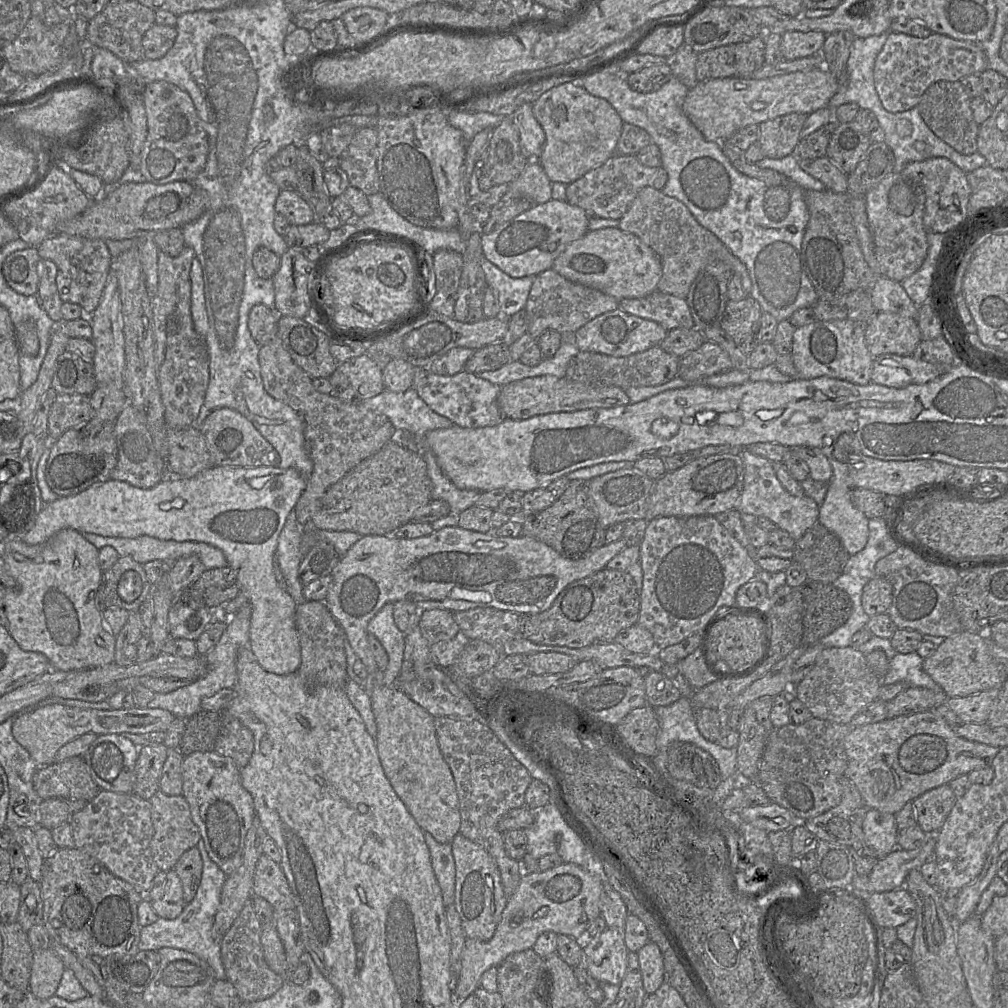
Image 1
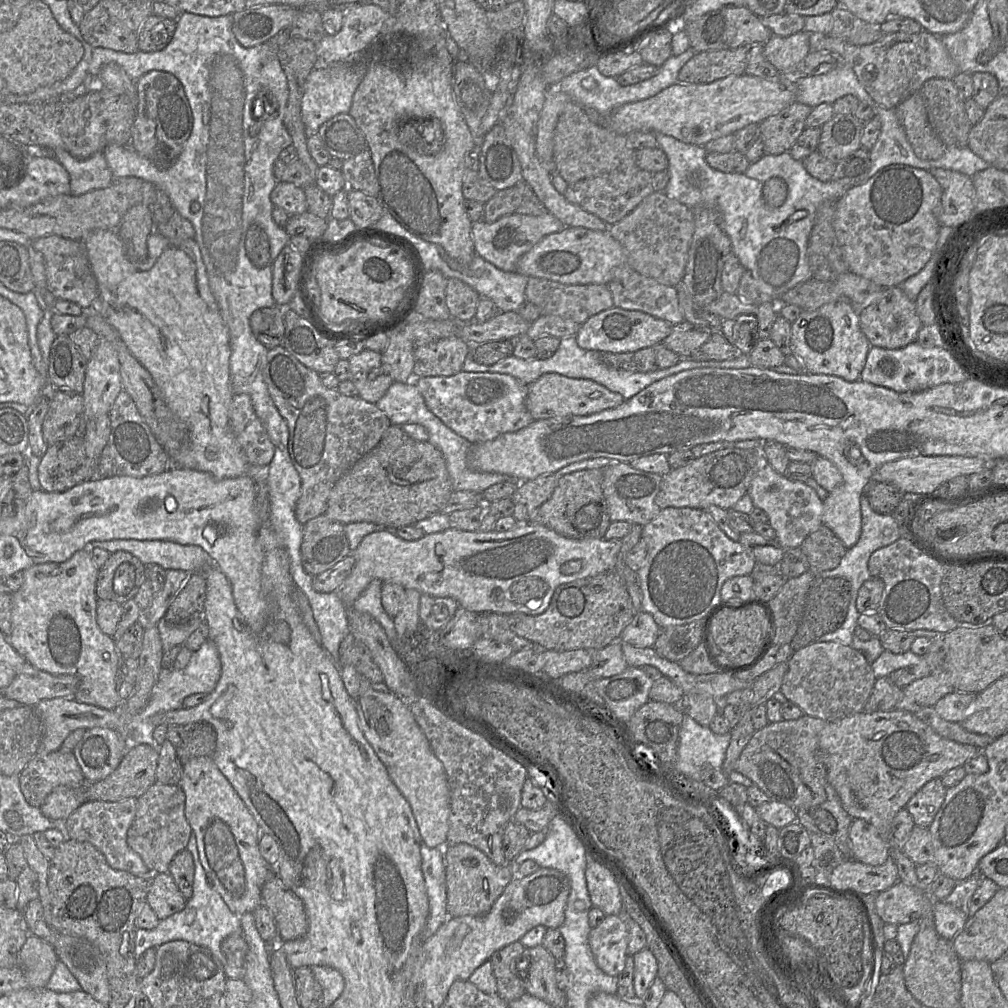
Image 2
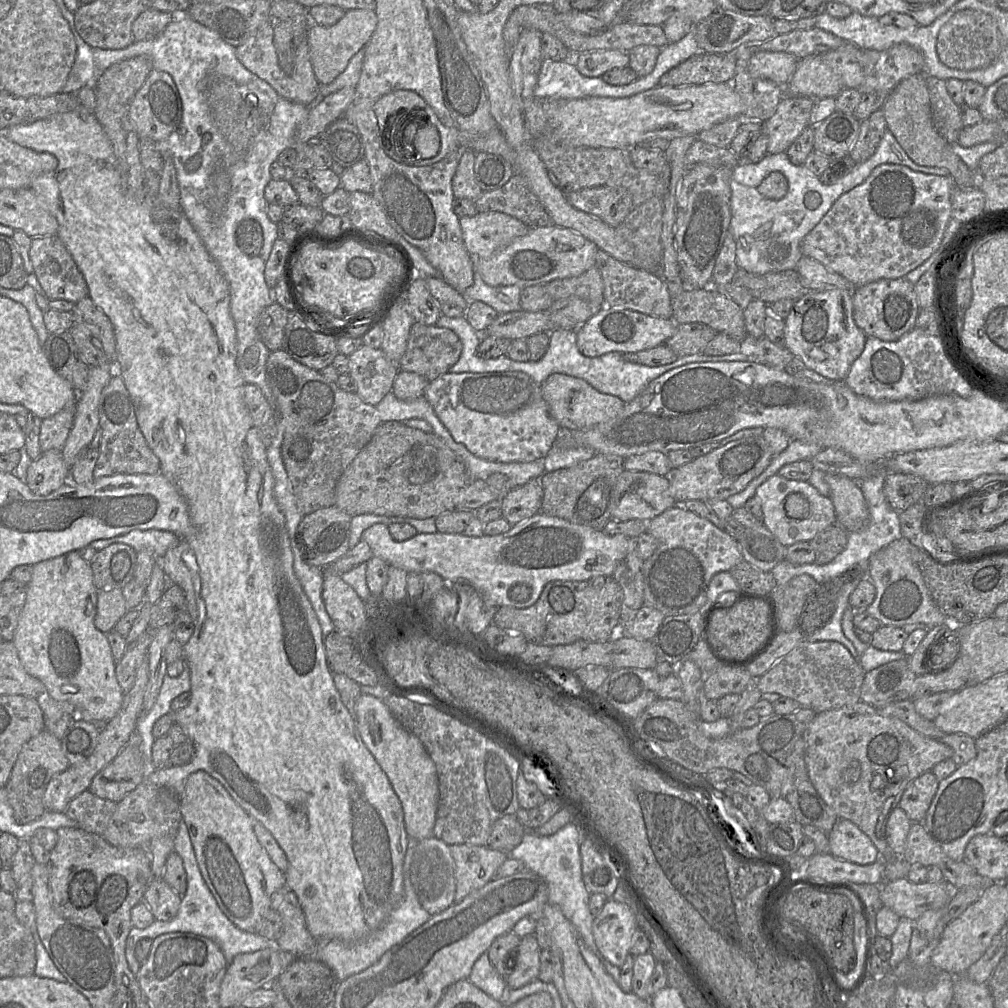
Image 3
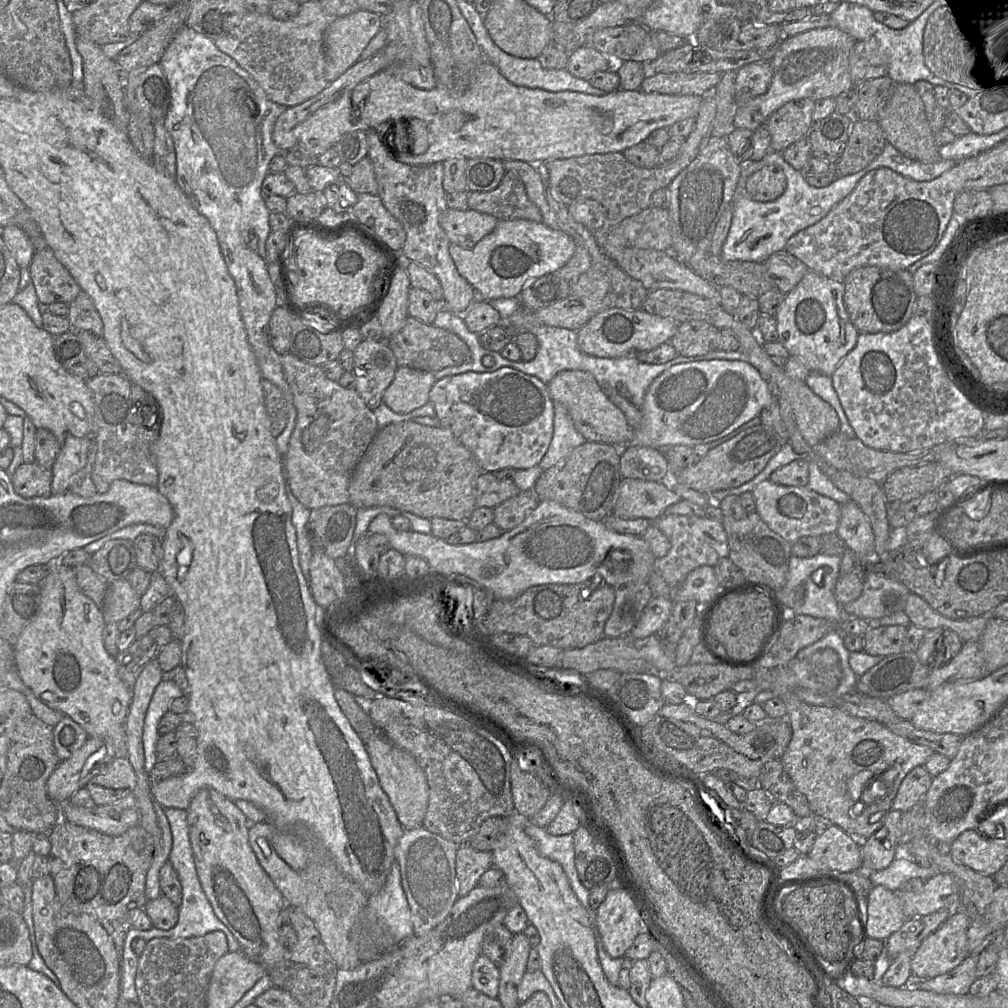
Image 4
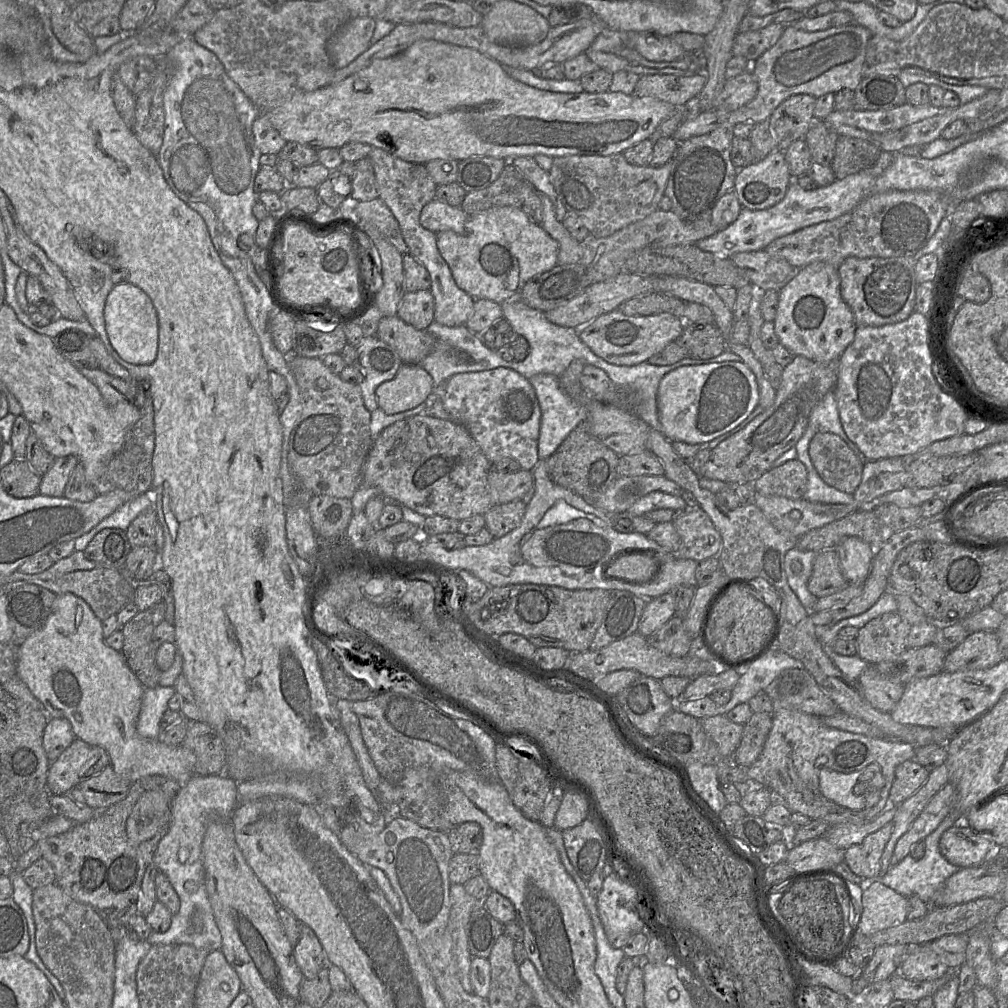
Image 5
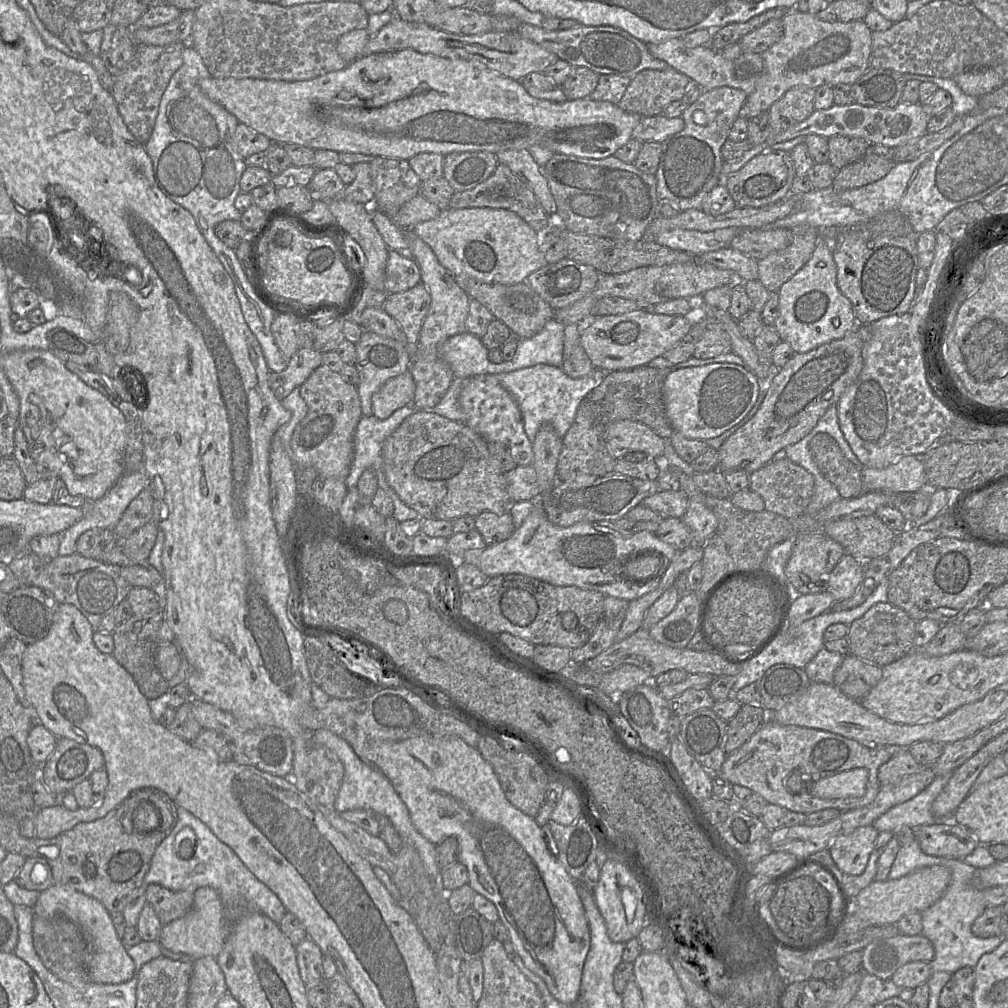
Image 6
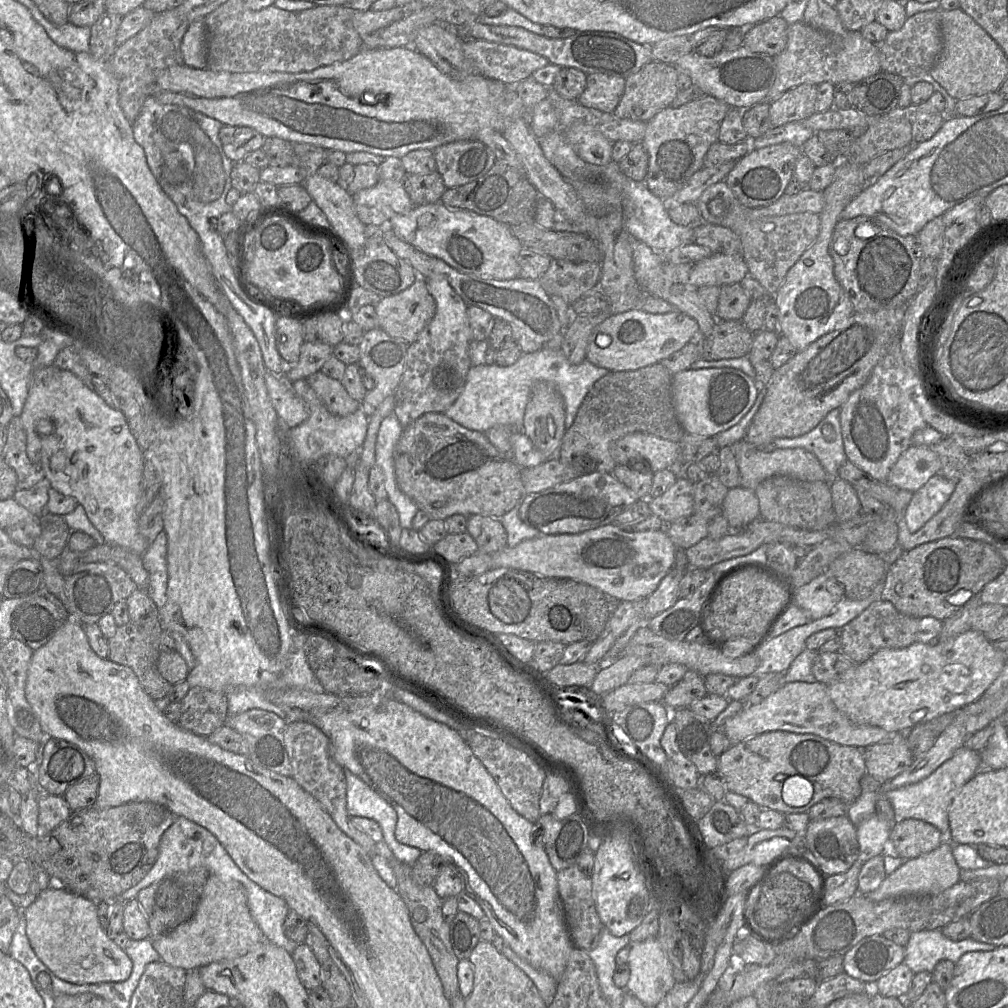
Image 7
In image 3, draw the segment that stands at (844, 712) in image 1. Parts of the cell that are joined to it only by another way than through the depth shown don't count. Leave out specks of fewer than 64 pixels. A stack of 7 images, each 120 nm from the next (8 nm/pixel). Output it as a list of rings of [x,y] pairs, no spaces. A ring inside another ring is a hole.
[[[805,639],[769,671],[754,680],[761,693],[778,694],[815,713],[837,710],[860,701],[866,672],[850,652],[835,641],[808,642]]]

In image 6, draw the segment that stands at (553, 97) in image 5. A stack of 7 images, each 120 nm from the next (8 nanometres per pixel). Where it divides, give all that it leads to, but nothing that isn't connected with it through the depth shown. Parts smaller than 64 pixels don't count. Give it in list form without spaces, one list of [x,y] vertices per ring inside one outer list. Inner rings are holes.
[[[413,49],[361,55],[348,62],[347,66],[338,71],[328,72],[316,78],[302,81],[281,81],[256,78],[216,78],[208,77],[199,81],[201,91],[212,101],[221,105],[234,115],[239,123],[246,125],[257,133],[266,136],[272,143],[297,144],[313,150],[325,149],[340,152],[352,152],[381,156],[394,159],[409,160],[413,156],[429,152],[445,156],[452,152],[490,152],[498,153],[504,150],[528,149],[531,146],[542,146],[555,154],[564,154],[589,159],[605,159],[613,156],[632,138],[635,127],[644,118],[622,110],[619,105],[607,101],[592,99],[566,100],[555,103],[545,99],[532,97],[523,87],[521,81],[505,77],[490,70],[485,64],[475,59],[446,58],[434,54],[423,54]]]

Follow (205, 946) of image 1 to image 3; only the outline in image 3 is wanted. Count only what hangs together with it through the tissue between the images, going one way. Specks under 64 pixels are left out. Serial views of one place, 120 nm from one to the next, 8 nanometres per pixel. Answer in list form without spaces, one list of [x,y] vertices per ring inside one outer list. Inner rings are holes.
[[[180,822],[177,834],[174,837],[174,852],[181,856],[187,876],[187,890],[181,896],[181,904],[177,915],[170,921],[155,920],[149,927],[139,929],[132,927],[127,937],[127,947],[132,947],[135,955],[135,946],[143,938],[154,940],[156,937],[172,932],[194,933],[205,936],[214,941],[224,954],[229,964],[236,955],[252,953],[263,949],[277,949],[277,940],[270,940],[259,933],[250,933],[236,927],[221,911],[213,894],[205,883],[199,870],[188,828],[185,822]]]

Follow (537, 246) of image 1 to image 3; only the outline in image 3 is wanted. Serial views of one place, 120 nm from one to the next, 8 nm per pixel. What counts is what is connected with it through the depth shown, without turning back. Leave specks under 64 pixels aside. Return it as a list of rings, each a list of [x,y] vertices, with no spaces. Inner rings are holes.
[[[502,212],[477,213],[471,217],[459,219],[464,245],[471,256],[489,258],[508,246],[513,240],[526,235],[530,227],[520,220]]]

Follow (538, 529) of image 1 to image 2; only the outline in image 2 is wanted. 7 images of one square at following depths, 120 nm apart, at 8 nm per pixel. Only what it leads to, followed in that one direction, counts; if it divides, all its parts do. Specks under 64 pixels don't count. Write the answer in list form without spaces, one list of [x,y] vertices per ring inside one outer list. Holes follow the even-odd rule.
[[[586,469],[559,478],[551,497],[531,517],[530,523],[543,525],[571,539],[602,539],[611,520],[603,493],[604,469]]]

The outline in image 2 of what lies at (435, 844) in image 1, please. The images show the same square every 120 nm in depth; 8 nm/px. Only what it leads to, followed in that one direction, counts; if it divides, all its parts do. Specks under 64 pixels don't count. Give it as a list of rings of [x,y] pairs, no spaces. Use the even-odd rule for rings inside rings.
[[[422,843],[422,872],[429,899],[429,915],[424,935],[433,935],[448,919],[445,858],[438,848]]]

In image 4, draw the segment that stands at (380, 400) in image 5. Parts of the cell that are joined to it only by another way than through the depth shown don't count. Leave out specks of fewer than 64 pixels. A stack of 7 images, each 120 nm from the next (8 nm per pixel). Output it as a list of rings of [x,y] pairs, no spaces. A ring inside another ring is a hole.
[[[399,366],[383,394],[383,403],[397,414],[406,414],[424,406],[430,401],[429,393],[436,382],[434,373]]]

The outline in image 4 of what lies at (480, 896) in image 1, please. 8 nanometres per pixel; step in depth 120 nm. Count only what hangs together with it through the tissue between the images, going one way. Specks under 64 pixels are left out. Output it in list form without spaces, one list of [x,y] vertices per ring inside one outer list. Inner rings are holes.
[[[461,844],[456,852],[455,872],[458,896],[467,895],[478,885],[481,875],[493,866],[492,853]]]

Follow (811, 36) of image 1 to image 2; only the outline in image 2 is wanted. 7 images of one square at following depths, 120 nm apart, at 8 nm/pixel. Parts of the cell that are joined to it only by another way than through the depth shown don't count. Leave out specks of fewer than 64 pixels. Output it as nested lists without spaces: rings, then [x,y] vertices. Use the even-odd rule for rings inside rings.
[[[804,30],[786,37],[773,35],[763,44],[764,57],[775,66],[781,75],[795,74],[798,65],[810,51],[809,33]]]

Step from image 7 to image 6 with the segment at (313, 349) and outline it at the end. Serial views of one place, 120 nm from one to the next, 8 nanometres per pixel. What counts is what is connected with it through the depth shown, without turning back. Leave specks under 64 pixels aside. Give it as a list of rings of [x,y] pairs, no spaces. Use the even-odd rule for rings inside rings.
[[[299,348],[297,352],[287,360],[287,367],[281,372],[269,373],[269,384],[274,395],[282,401],[295,388],[299,388],[312,372],[322,365],[322,353]]]

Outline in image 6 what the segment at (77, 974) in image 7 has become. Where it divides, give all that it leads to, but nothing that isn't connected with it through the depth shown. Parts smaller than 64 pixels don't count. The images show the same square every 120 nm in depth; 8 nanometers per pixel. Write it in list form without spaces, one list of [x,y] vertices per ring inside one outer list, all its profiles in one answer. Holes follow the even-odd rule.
[[[53,884],[40,891],[32,908],[34,915],[44,918],[65,917],[75,923],[89,943],[89,980],[98,984],[120,984],[134,976],[135,964],[118,937],[110,913],[95,898],[69,886]]]

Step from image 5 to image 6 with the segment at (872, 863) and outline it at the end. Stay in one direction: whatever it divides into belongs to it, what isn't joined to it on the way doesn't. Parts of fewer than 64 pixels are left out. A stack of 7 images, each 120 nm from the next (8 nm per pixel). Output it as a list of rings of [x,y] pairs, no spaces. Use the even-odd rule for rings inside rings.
[[[864,826],[837,837],[828,851],[838,870],[847,875],[861,875],[867,867],[878,835],[879,832],[873,826]]]

